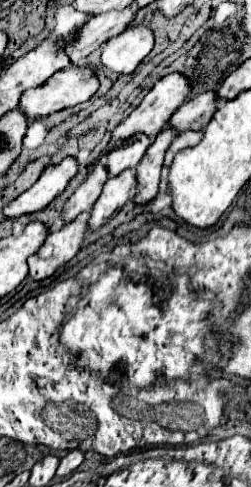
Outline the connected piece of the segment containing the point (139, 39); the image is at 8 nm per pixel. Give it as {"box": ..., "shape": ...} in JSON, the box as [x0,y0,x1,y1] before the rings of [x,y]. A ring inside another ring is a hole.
{"box":[102,23,152,75],"shape":[[[140,23],[104,43],[102,65],[112,73],[128,75],[142,63],[142,59],[152,51],[152,47],[152,29],[148,23]]]}

